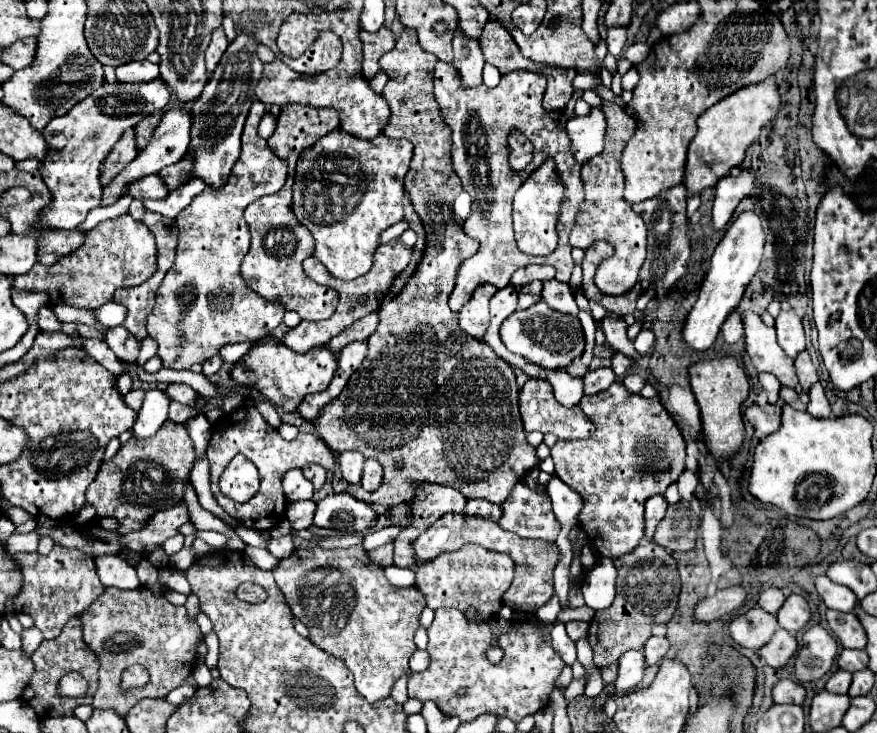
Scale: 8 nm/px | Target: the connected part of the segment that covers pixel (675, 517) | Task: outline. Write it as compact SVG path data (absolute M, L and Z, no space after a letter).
M698 500L668 506L664 520L656 526L654 542L668 548L668 550L694 550L698 538L698 524L702 518L702 508Z

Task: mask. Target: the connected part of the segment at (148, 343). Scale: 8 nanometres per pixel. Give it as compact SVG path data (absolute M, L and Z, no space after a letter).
M146 336L146 338L140 342L140 354L138 354L136 364L138 364L138 366L144 366L146 360L150 360L152 356L156 356L156 348L158 348L158 344L156 344L150 336Z

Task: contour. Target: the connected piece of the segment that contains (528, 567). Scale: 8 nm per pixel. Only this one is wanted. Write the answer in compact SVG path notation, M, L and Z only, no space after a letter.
M444 514L440 520L436 520L428 530L424 530L416 540L414 540L414 558L420 564L432 562L436 556L446 554L446 552L456 552L464 544L478 544L484 546L486 550L494 552L506 552L514 562L516 562L516 578L512 586L504 594L504 604L510 606L514 612L536 612L540 606L544 606L552 598L552 572L554 566L558 564L558 548L554 544L542 542L542 540L532 540L532 544L524 544L524 538L516 536L514 532L506 532L498 526L494 520L484 520L484 518L464 518L462 514Z

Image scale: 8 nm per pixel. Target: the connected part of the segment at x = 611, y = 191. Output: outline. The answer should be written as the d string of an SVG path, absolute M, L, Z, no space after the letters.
M604 102L602 110L608 122L606 142L604 142L604 150L598 156L594 156L588 164L582 166L582 182L586 188L586 196L584 196L584 204L578 208L578 214L576 214L576 222L570 234L570 246L588 248L592 246L594 240L600 240L600 238L614 244L616 248L614 256L602 262L598 268L596 276L602 280L596 280L596 286L604 294L618 296L618 294L626 294L638 280L640 266L644 264L644 258L646 258L646 224L638 214L634 214L632 206L626 204L622 198L624 174L620 172L620 152L624 150L624 144L632 138L636 130L636 122L632 116L624 112L622 106L614 102Z

